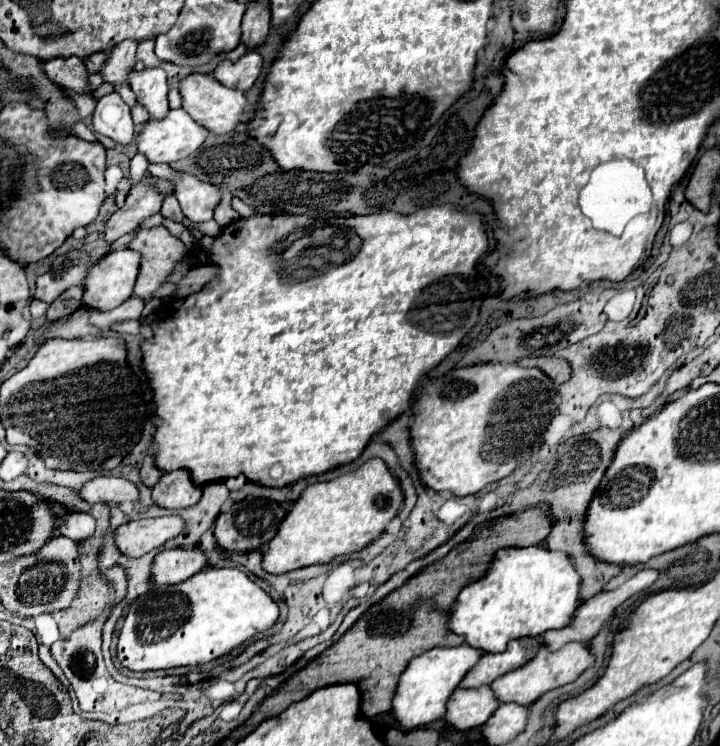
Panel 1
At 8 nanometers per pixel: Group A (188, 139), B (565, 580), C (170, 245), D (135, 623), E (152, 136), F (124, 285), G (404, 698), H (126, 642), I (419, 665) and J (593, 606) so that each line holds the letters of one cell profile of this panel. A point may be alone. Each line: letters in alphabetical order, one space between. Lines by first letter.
A E
B
C
D H
F
G I
J

